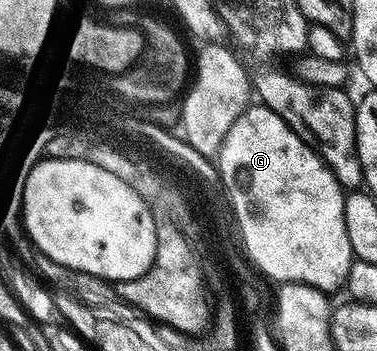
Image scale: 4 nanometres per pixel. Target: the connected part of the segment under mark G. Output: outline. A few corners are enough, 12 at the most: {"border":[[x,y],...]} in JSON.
{"border":[[273,109],[229,128],[241,248],[268,281],[347,283],[345,189]]}

